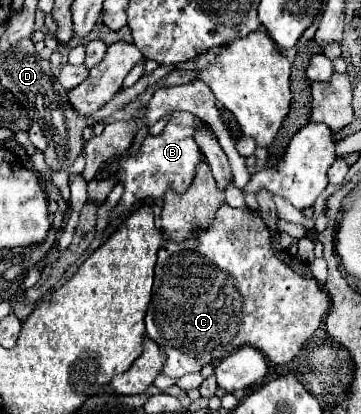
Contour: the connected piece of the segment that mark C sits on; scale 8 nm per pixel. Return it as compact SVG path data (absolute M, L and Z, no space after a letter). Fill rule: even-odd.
M222 205L216 219L206 229L196 229L192 237L178 243L166 239L158 251L152 301L146 311L146 335L158 343L166 353L162 373L168 377L182 377L196 373L204 365L212 365L228 357L242 345L252 345L266 353L266 359L274 363L292 361L306 339L320 327L322 317L330 309L330 295L320 289L312 277L302 277L282 263L270 249L270 231L262 219L250 219L248 213Z

